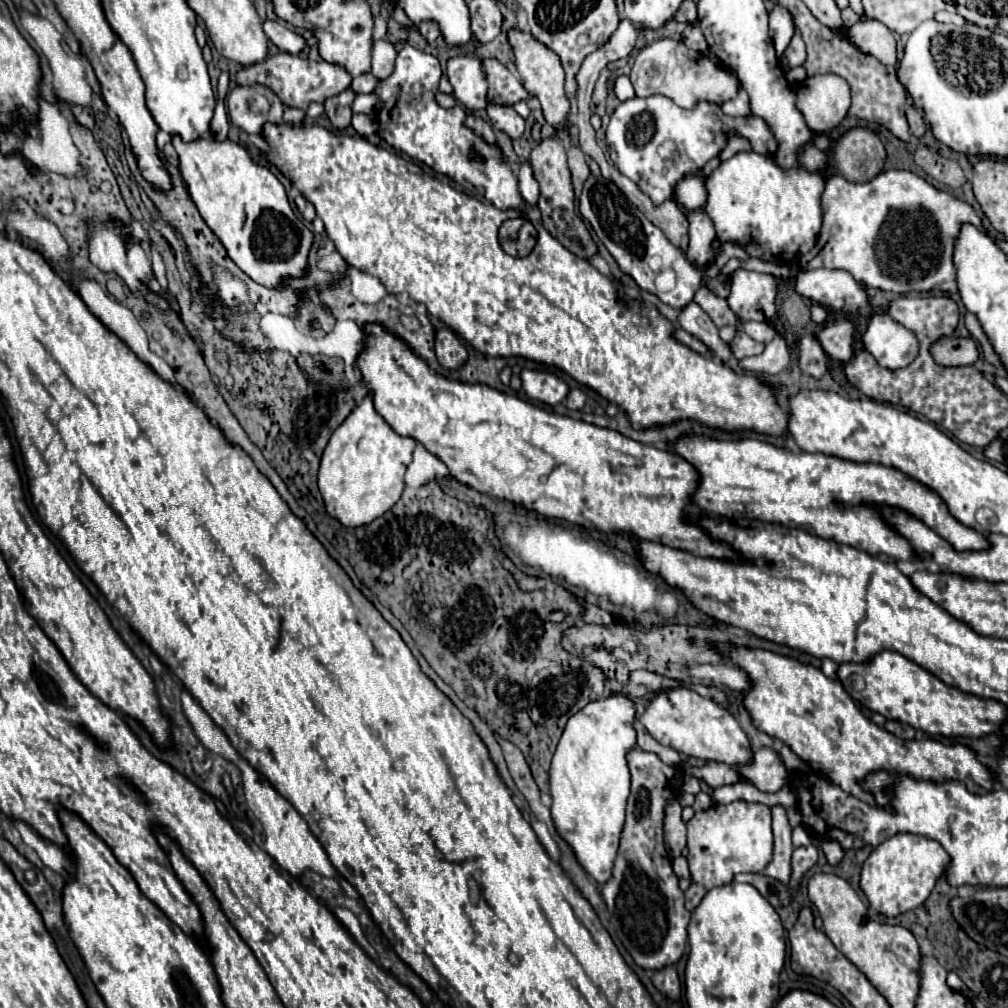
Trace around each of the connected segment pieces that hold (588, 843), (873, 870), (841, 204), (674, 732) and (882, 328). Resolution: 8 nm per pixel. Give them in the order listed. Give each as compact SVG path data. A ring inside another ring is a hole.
M618 694L590 702L574 714L558 742L550 768L552 820L556 832L572 848L578 864L596 884L612 878L614 860L624 828L626 800L630 794L630 772L626 750L634 748L636 704Z
M896 834L876 846L860 872L860 888L868 900L870 914L896 918L908 910L918 908L932 892L936 880L944 874L946 852L938 842L918 834Z
M906 170L880 172L874 180L864 184L854 184L844 180L840 174L834 174L826 180L826 190L822 194L822 210L824 218L818 242L808 254L800 258L800 268L802 270L842 268L850 272L864 286L890 290L896 294L930 292L930 290L956 292L956 270L952 264L954 238L962 222L970 222L982 230L980 218L966 202L960 202L954 196L936 190L926 180Z
M686 686L664 688L656 692L648 706L638 714L638 720L644 724L644 728L650 732L654 740L686 756L724 762L730 766L746 764L752 758L748 736L744 734L736 718L716 702L702 698L698 692Z
M888 314L872 316L862 342L876 362L888 370L906 368L918 356L916 336L902 324L894 322Z

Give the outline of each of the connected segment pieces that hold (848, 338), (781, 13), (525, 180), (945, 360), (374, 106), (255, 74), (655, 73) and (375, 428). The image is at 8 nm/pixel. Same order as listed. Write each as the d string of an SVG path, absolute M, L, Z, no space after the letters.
M836 318L834 322L826 324L818 334L818 342L822 344L824 352L838 362L848 362L854 356L854 324L848 318Z
M774 4L772 12L770 12L770 38L774 42L774 48L776 48L778 56L782 56L782 52L790 44L792 36L794 36L792 14L788 12L788 8L784 8L780 4Z
M524 162L518 170L518 184L520 184L520 194L528 204L538 202L538 182L532 174L532 164Z
M942 336L930 346L930 354L940 366L970 366L978 360L978 348L972 338Z
M371 93L357 94L352 104L353 113L376 114L380 110L380 100L378 97Z
M278 52L274 56L268 56L264 62L258 62L236 76L238 84L264 84L268 86L286 106L302 108L306 110L310 102L324 102L326 98L340 94L352 84L350 72L340 66L340 64L330 64L330 62L316 62L300 56L292 56L288 52Z
M656 40L644 46L630 70L630 80L636 96L654 96L662 94L674 100L680 108L694 108L694 102L708 100L714 104L722 104L724 100L734 98L738 92L738 78L734 74L726 74L726 70L718 70L704 54L690 50L684 42L676 40Z
M366 396L364 402L358 408L354 408L350 416L342 422L342 426L332 434L322 454L320 472L318 472L318 488L324 500L326 512L332 518L336 518L342 526L350 526L350 528L368 526L370 522L386 514L400 500L400 494L404 490L404 472L412 460L414 446L416 442L412 438L404 438L388 426L388 422L374 410L372 398Z

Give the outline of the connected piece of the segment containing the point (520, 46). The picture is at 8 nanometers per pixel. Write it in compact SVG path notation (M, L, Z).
M520 28L508 30L508 44L512 48L514 64L516 64L516 70L520 74L522 86L532 96L536 96L540 100L546 122L550 122L554 128L560 128L564 124L568 110L570 110L570 102L564 96L564 70L562 70L560 58L548 46L542 46L542 42L538 42L532 34L522 32Z

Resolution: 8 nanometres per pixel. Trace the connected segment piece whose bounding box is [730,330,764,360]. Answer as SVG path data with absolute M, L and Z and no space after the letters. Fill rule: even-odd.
M736 332L736 336L734 336L734 340L732 340L732 344L730 344L730 348L732 348L732 354L740 360L740 358L746 358L746 356L758 356L758 354L762 354L762 350L764 350L764 346L760 344L760 342L754 342L746 332Z

